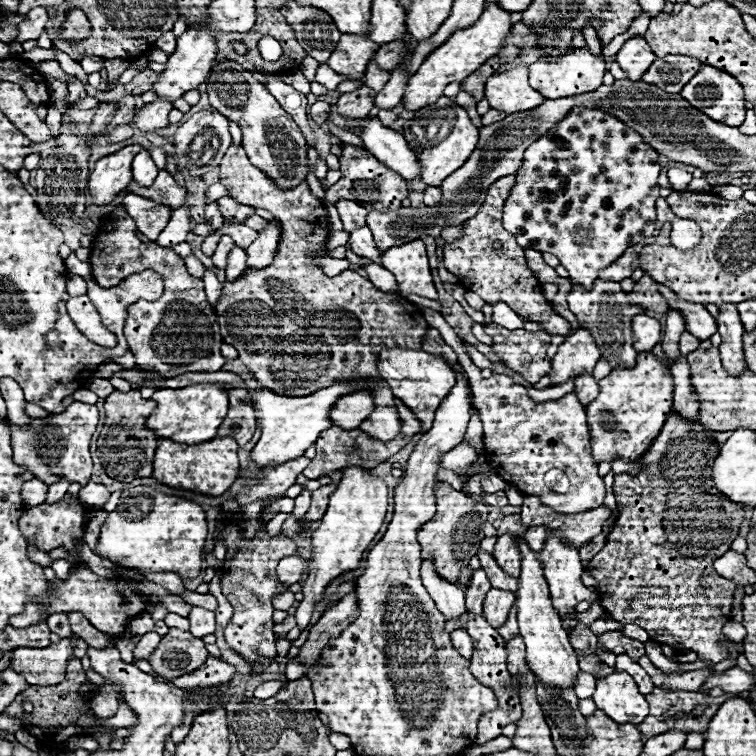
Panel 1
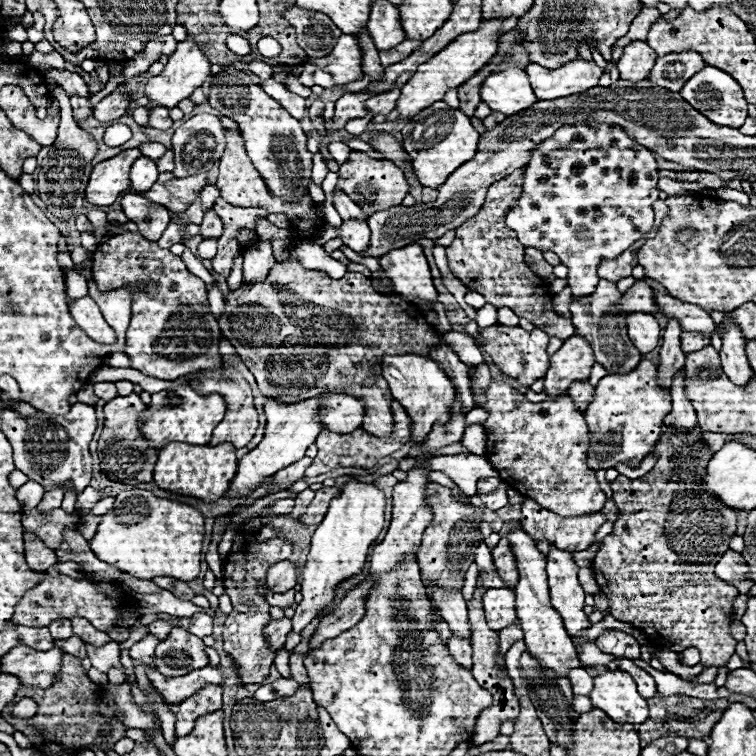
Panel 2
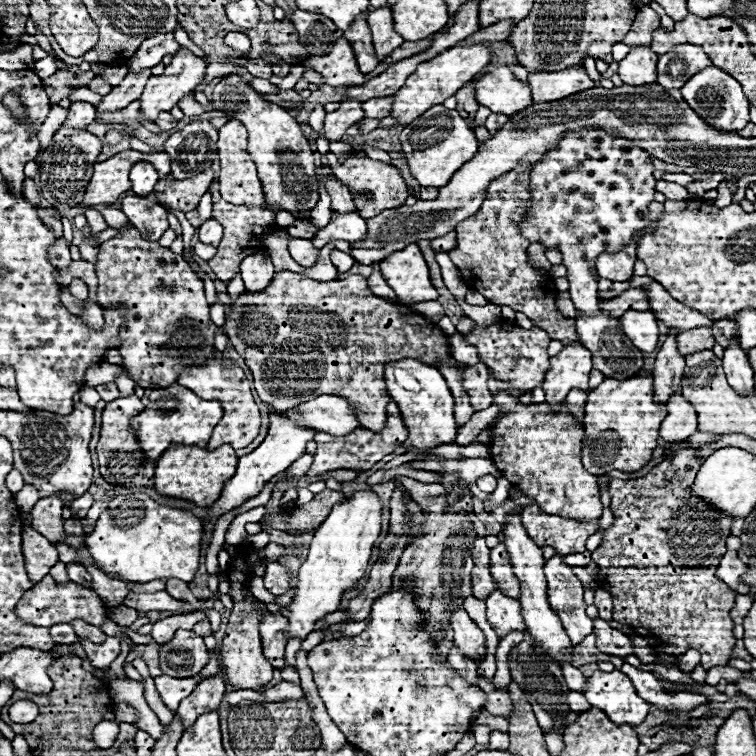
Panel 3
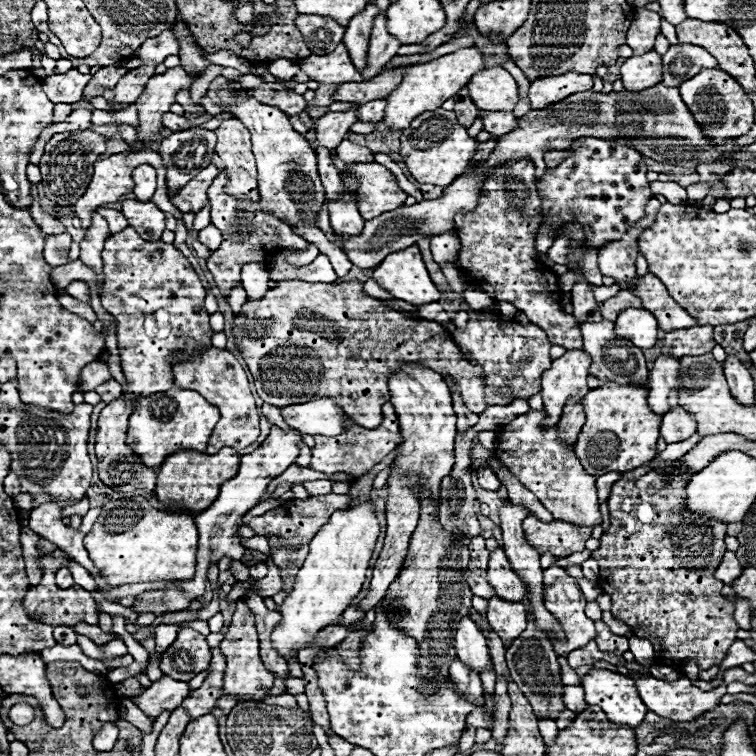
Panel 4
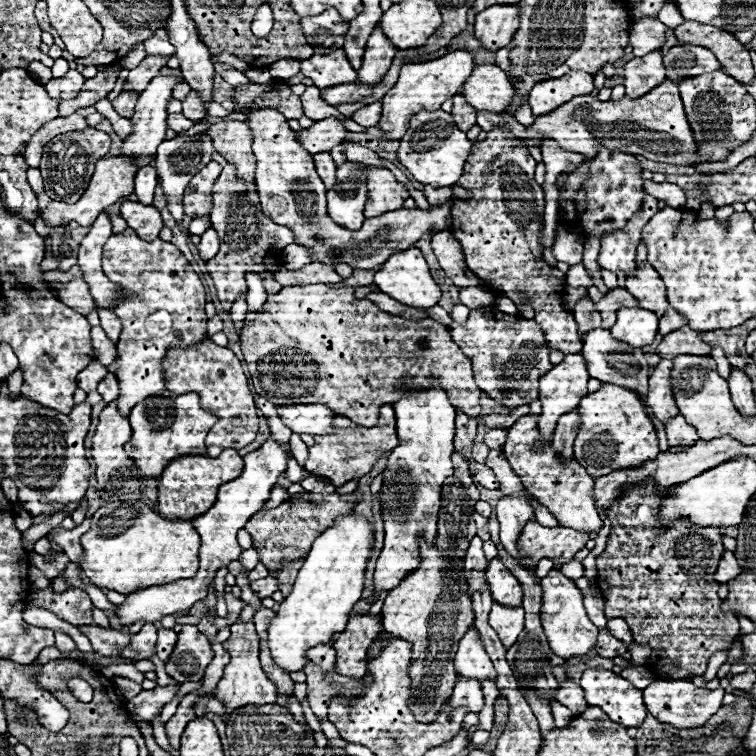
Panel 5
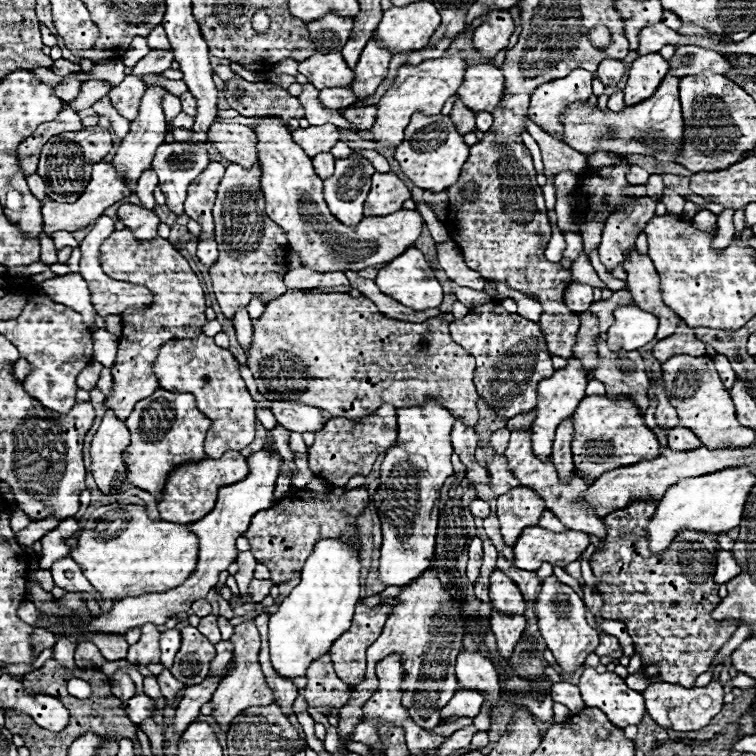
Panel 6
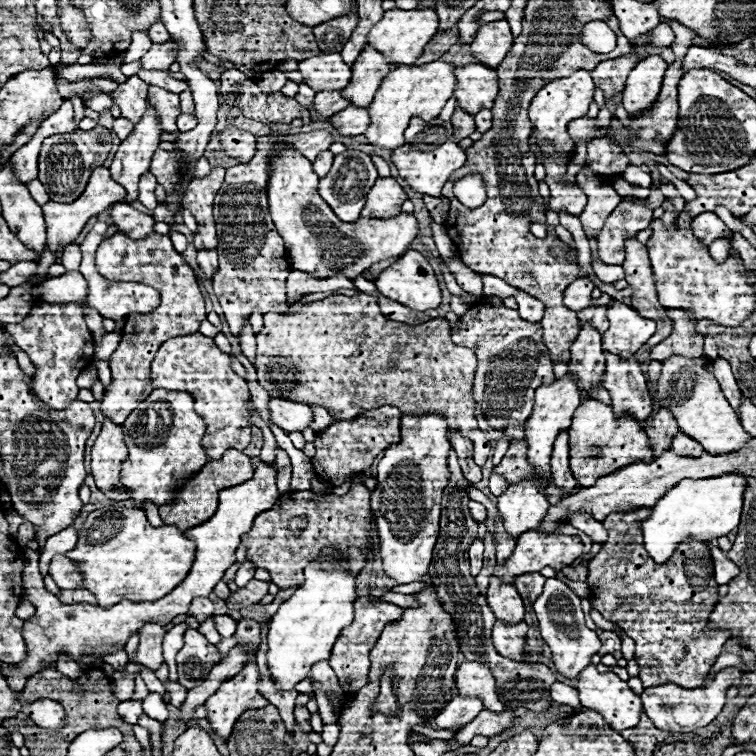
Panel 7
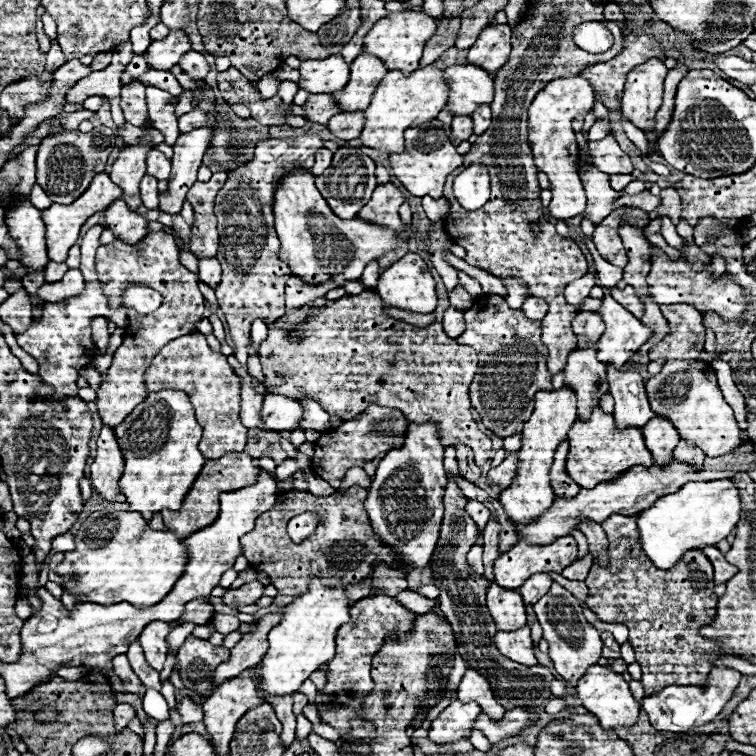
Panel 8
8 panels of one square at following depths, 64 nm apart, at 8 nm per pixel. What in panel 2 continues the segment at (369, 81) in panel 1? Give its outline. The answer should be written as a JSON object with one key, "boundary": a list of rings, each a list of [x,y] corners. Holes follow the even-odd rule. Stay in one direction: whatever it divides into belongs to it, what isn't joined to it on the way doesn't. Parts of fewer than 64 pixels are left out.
{"boundary":[[[360,32],[356,34],[360,36],[360,44],[364,44],[364,74],[370,76],[370,82],[376,82],[376,80],[382,80],[384,78],[384,68],[380,66],[380,60],[378,60],[378,50],[372,42],[372,38],[368,36],[368,32]]]}

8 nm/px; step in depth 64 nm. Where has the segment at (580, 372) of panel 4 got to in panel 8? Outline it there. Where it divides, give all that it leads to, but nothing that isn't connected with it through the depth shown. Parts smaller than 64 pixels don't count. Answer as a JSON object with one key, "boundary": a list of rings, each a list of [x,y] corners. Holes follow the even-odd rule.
{"boundary":[[[562,386],[560,390],[540,390],[536,392],[536,404],[530,420],[522,430],[522,448],[520,448],[520,472],[516,480],[498,496],[504,512],[512,520],[516,528],[536,522],[554,502],[554,494],[550,488],[550,466],[554,458],[554,450],[560,440],[566,440],[570,426],[576,420],[576,394],[572,388]]]}

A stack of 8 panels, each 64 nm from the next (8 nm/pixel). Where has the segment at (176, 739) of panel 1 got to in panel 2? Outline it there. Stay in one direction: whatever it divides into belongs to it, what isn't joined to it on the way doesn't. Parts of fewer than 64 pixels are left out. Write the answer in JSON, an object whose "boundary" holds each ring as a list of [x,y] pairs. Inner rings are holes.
{"boundary":[[[208,684],[194,696],[180,702],[176,712],[176,738],[186,736],[194,728],[194,720],[202,714],[222,708],[222,688],[218,684]]]}

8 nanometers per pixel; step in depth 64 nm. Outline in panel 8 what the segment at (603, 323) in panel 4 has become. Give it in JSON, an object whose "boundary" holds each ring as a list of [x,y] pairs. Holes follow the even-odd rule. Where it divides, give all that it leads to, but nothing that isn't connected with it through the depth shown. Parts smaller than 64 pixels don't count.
{"boundary":[[[608,366],[608,392],[614,396],[616,408],[614,418],[618,428],[636,426],[642,428],[652,416],[646,386],[636,368],[614,368]]]}

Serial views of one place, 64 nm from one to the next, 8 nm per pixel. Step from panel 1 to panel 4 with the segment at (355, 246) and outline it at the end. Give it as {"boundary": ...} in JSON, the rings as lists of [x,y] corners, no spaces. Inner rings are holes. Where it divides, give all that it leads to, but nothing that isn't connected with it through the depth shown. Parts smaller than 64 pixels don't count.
{"boundary":[[[350,192],[344,200],[330,202],[330,226],[334,234],[352,238],[364,230],[364,218],[356,208],[356,194]],[[309,244],[307,250],[300,252],[293,251],[288,247],[286,248],[286,260],[293,266],[304,266],[311,263],[319,253],[315,244]]]}

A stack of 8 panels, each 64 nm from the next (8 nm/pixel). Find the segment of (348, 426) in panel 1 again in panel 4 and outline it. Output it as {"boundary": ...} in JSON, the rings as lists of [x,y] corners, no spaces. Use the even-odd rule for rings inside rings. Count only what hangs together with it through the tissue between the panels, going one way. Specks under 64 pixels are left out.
{"boundary":[[[318,398],[306,404],[294,404],[282,408],[282,416],[290,428],[296,428],[304,434],[322,434],[322,436],[338,436],[348,430],[350,416],[332,400]]]}

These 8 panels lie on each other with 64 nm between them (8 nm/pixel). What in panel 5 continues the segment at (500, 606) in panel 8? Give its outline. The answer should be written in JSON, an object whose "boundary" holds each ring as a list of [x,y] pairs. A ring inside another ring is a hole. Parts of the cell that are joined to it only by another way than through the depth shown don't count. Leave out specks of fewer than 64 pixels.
{"boundary":[[[494,558],[486,568],[486,580],[492,590],[492,598],[500,600],[500,604],[522,604],[522,584],[510,574],[510,570],[502,564],[500,558]]]}

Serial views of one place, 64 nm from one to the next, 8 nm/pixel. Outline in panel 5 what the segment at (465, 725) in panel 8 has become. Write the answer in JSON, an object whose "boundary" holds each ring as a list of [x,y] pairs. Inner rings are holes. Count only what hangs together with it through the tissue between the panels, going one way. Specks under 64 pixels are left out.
{"boundary":[[[456,676],[456,686],[454,686],[454,694],[450,700],[456,706],[466,706],[470,712],[480,712],[484,706],[480,682],[476,678]]]}

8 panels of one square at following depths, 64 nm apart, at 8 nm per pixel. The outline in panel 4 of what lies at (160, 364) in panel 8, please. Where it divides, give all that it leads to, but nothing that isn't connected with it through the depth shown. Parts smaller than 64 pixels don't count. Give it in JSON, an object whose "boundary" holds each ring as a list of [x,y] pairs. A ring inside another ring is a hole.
{"boundary":[[[210,346],[204,354],[196,360],[178,362],[174,364],[174,386],[184,390],[196,390],[202,394],[210,404],[216,404],[220,410],[220,422],[216,424],[210,440],[208,440],[208,454],[216,454],[220,448],[230,446],[234,450],[242,450],[250,446],[260,434],[260,414],[254,402],[254,396],[248,386],[248,378],[240,362],[228,352]]]}

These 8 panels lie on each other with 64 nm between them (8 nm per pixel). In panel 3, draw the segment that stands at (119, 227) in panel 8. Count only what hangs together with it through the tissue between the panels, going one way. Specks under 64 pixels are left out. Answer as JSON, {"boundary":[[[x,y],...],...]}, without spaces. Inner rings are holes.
{"boundary":[[[126,196],[122,200],[122,212],[138,228],[144,240],[158,240],[168,230],[168,210],[152,198]]]}

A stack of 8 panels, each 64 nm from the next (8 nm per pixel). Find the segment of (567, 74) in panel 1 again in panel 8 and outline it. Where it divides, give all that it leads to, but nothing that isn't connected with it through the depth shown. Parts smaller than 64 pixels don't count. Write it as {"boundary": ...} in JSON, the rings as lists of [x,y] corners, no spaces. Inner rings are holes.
{"boundary":[[[570,76],[570,78],[556,78],[550,80],[534,98],[530,110],[528,110],[528,144],[534,154],[534,164],[548,174],[550,190],[552,190],[552,202],[548,206],[550,214],[558,220],[572,218],[584,212],[586,208],[586,196],[584,188],[580,184],[578,172],[576,172],[576,160],[578,160],[578,144],[574,138],[574,132],[570,128],[570,122],[578,114],[586,114],[594,106],[594,90],[586,78]]]}

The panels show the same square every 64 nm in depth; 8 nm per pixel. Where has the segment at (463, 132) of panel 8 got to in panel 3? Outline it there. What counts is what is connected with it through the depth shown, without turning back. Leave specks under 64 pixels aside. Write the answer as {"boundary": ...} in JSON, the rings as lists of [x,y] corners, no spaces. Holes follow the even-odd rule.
{"boundary":[[[476,80],[468,82],[464,88],[460,88],[460,90],[456,92],[456,98],[458,98],[458,108],[456,108],[456,110],[458,110],[460,116],[464,116],[468,122],[474,120],[474,114],[476,114],[476,110],[478,110],[474,82],[476,82]]]}

